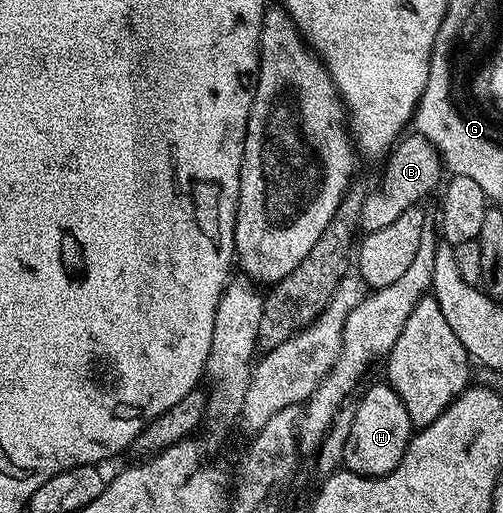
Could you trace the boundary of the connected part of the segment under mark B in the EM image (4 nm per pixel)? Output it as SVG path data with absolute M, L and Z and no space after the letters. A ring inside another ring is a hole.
M418 133L400 138L399 142L391 148L383 165L383 180L380 183L378 181L377 189L371 191L364 208L361 209L360 228L364 232L385 229L385 225L397 221L397 217L401 217L405 209L422 204L424 202L422 199L435 186L436 188L440 186L445 175L443 158L439 155L439 150L425 136ZM439 178L441 178L440 183Z

